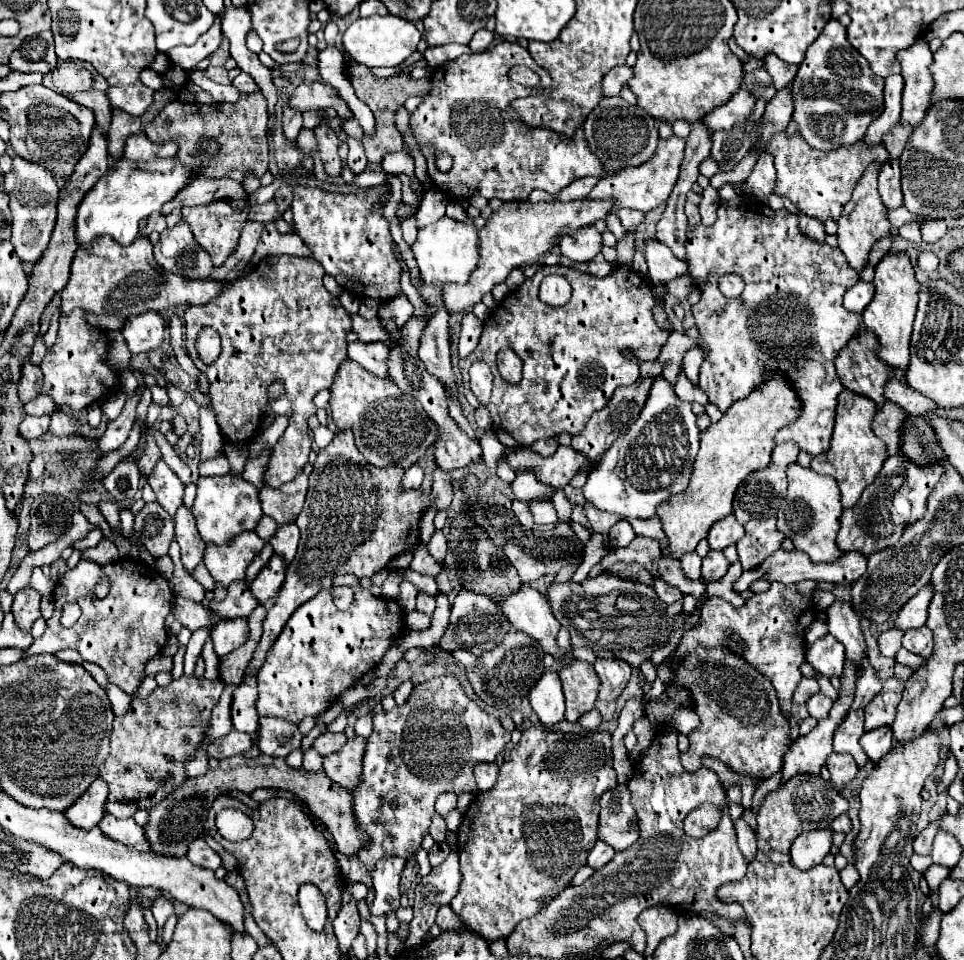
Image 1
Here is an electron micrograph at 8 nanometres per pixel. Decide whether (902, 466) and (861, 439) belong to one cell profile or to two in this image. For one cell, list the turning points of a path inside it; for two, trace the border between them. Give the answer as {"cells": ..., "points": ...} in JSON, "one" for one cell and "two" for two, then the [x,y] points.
{"cells":"two","points":[[843,508],[850,508],[856,505],[864,489],[874,482],[878,473],[882,470],[884,461],[889,456]]}

